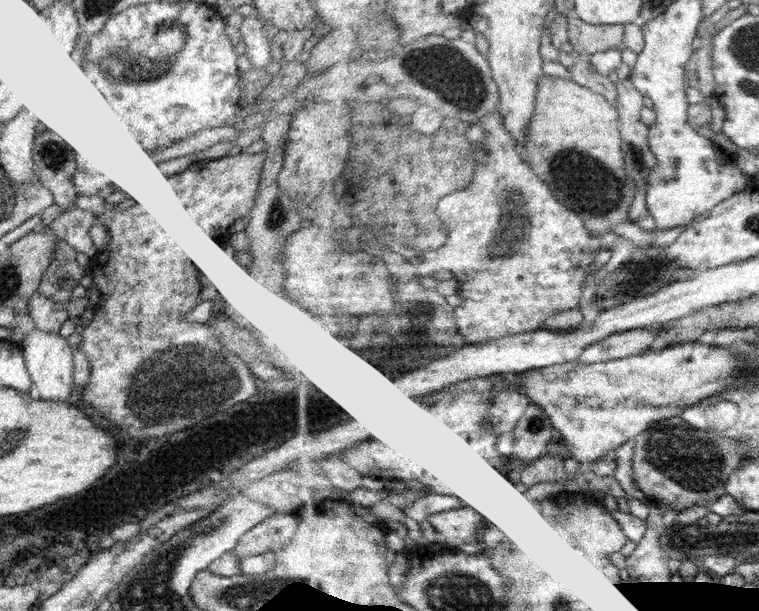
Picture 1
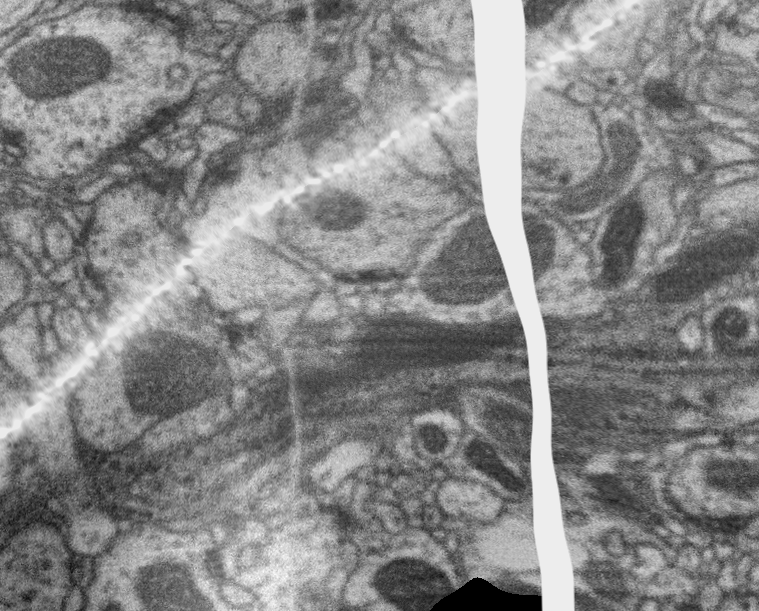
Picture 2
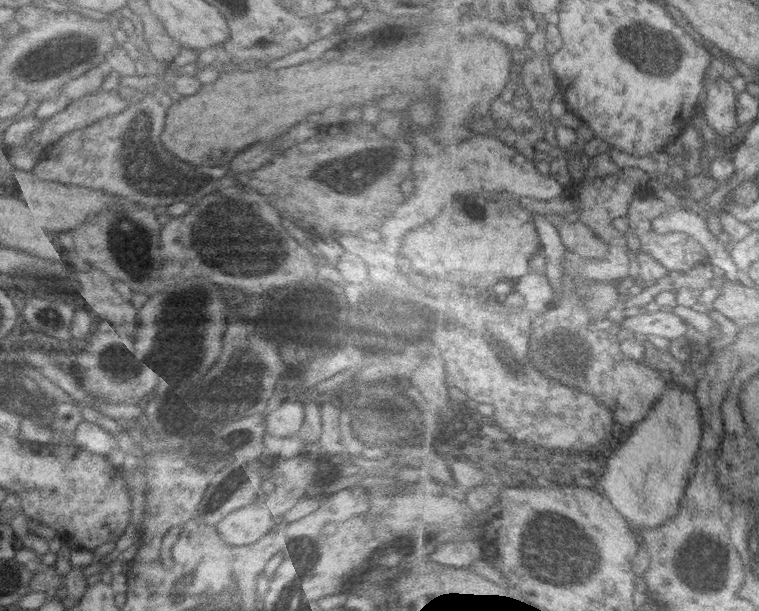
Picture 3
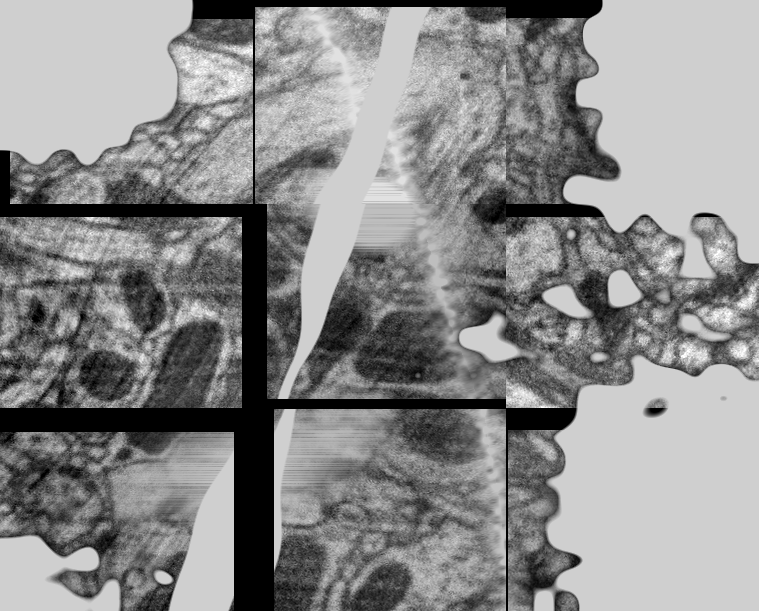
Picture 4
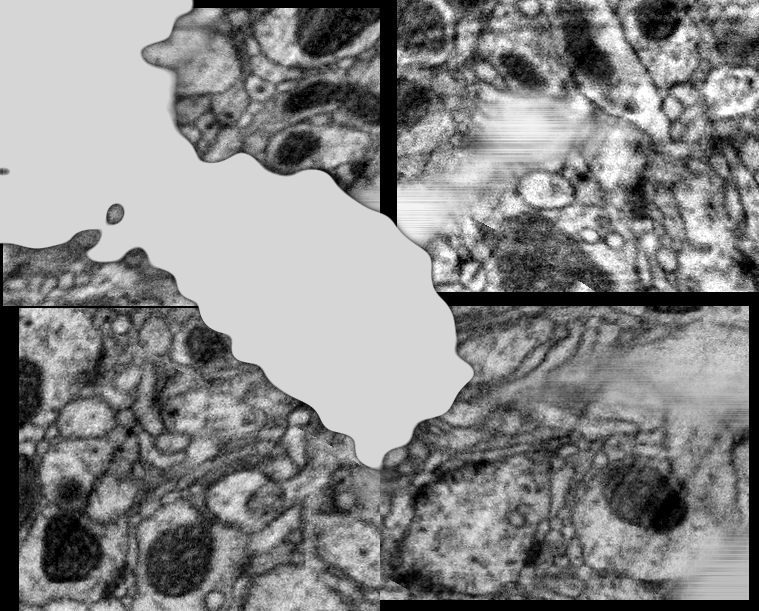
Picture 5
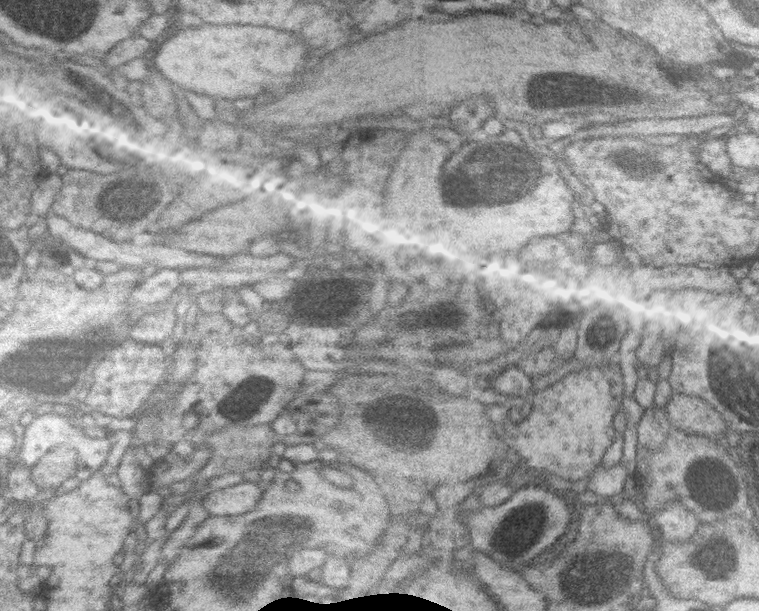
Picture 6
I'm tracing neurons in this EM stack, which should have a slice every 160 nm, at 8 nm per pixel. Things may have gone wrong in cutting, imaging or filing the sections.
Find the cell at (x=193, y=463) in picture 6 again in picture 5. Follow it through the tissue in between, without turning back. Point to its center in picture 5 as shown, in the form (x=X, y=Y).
(x=659, y=169)

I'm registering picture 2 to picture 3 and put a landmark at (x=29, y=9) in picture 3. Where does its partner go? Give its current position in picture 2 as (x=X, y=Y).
(x=750, y=40)

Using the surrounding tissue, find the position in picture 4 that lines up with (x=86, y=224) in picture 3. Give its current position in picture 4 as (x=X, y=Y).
(x=80, y=254)

